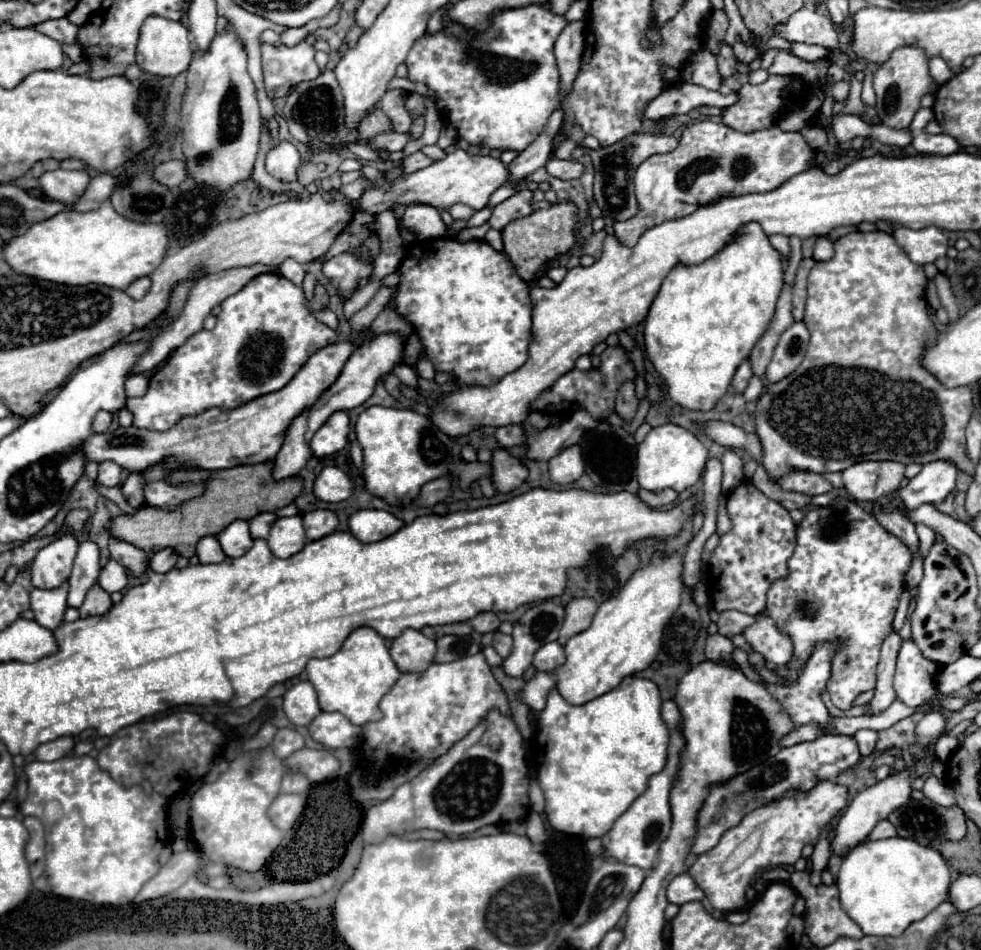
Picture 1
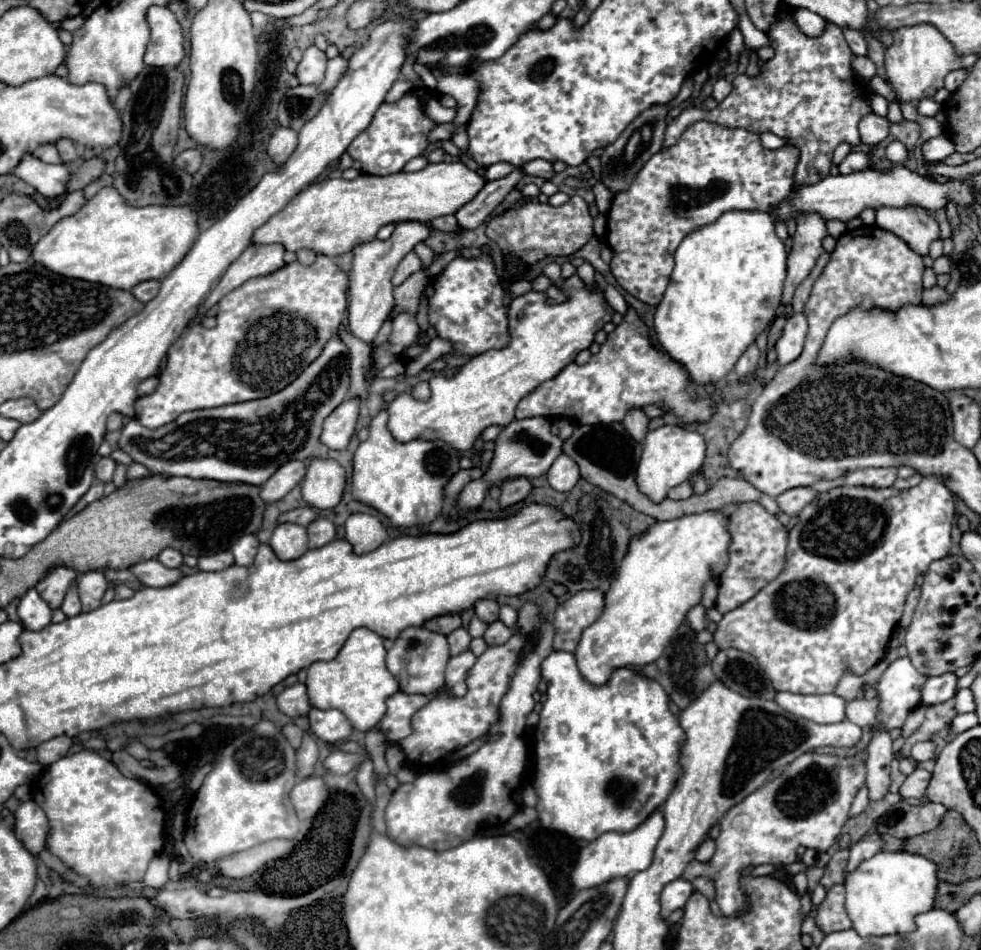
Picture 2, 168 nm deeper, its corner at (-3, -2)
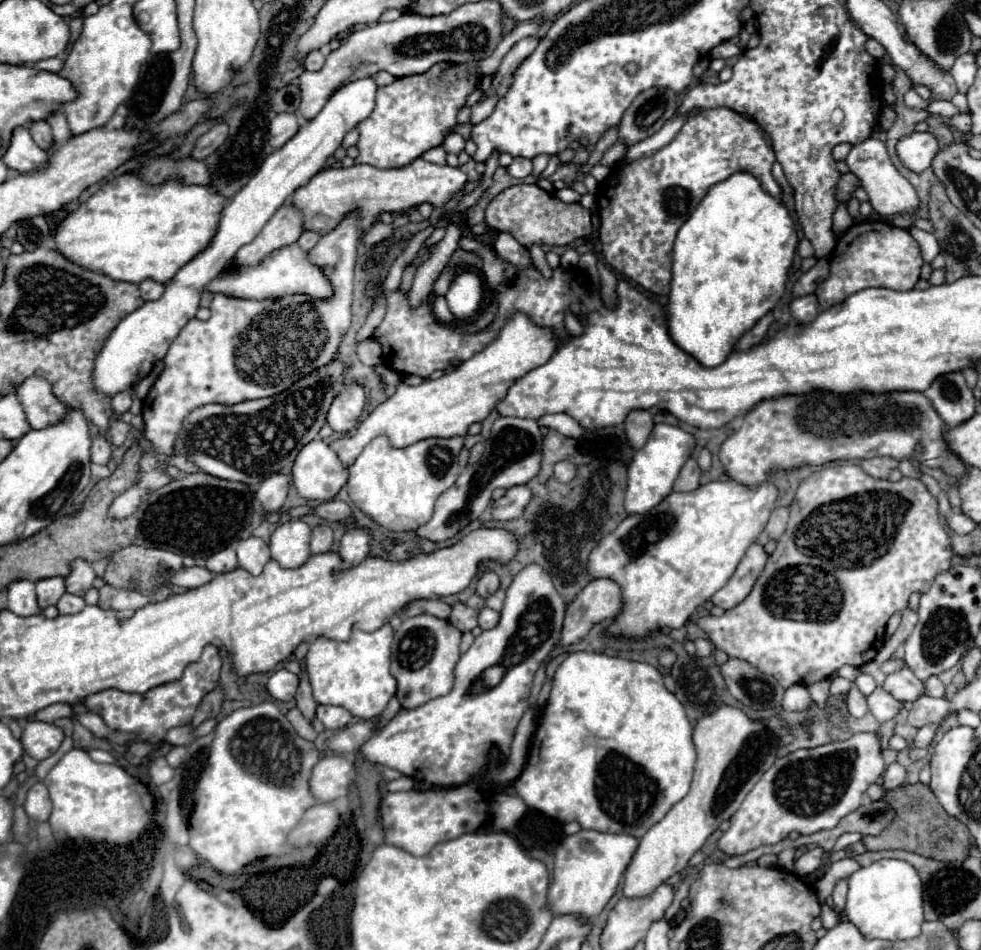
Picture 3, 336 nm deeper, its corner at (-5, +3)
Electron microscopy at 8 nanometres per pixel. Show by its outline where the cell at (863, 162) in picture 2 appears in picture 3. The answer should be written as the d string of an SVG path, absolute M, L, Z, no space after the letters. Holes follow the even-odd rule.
M869 138L861 144L855 144L851 148L849 156L845 158L845 164L861 180L861 186L867 192L869 202L877 214L881 214L883 218L889 218L893 214L915 214L915 210L919 206L919 198L915 194L915 188L895 170L893 162L889 160L887 148L879 138Z

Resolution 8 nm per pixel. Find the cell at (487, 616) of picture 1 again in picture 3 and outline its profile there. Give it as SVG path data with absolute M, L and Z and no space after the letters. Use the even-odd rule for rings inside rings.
M487 570L487 572L479 574L479 578L477 578L477 594L481 598L493 594L497 588L499 588L499 578L497 578L497 574L493 570Z

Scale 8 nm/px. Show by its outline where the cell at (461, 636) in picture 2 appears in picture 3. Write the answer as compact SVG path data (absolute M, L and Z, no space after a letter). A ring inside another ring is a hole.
M455 602L451 608L453 610L451 610L451 616L449 616L449 622L453 626L457 626L461 632L473 630L477 626L477 612L471 606L467 606L463 602Z

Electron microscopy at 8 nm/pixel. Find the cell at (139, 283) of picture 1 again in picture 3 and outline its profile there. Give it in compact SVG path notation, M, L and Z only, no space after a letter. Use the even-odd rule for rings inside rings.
M145 280L139 284L139 290L141 290L143 300L157 300L163 294L165 286L159 282L153 282L153 280Z

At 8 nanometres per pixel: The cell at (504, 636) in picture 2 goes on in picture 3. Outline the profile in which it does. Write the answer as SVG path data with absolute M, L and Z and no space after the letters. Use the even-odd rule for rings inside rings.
M481 608L479 610L479 626L481 626L481 630L489 630L489 628L497 626L497 620L499 620L499 612L495 612L491 608Z

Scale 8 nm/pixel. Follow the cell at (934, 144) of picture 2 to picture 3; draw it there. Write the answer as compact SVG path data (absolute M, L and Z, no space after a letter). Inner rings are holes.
M913 132L899 138L897 156L911 172L923 172L929 168L933 156L939 152L939 142L929 132Z

